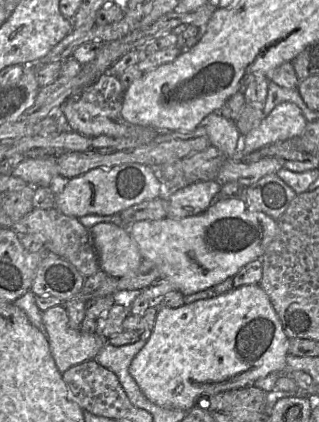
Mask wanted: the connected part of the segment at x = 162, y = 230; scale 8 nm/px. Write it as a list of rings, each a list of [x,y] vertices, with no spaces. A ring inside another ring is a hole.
[[[240,198],[215,199],[202,213],[173,219],[144,220],[126,225],[127,231],[139,248],[142,259],[155,263],[160,278],[170,281],[184,296],[215,286],[233,277],[243,266],[261,258],[277,232],[277,220],[263,212],[252,211]]]

